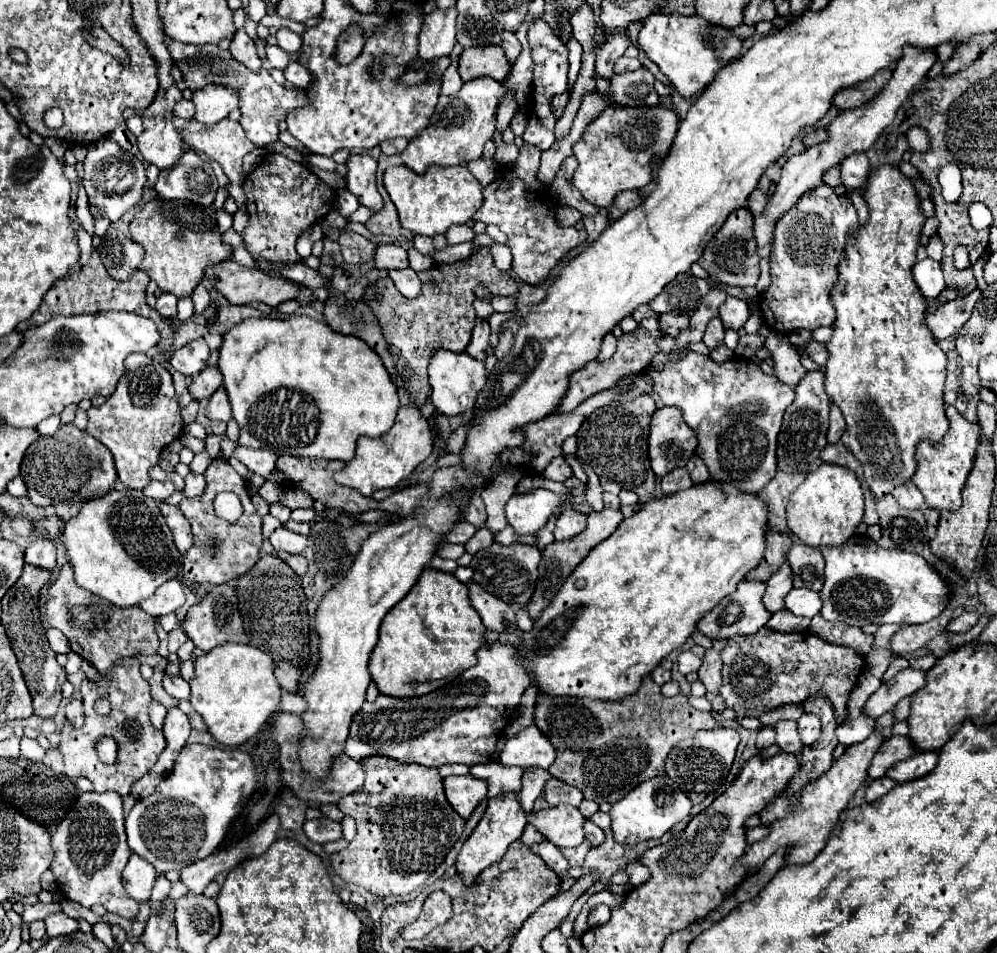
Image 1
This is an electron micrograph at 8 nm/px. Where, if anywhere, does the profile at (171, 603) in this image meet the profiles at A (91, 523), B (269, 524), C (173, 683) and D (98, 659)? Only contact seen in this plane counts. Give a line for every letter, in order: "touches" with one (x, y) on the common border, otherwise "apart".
A: touches (157, 587)
B: apart
C: apart
D: touches (146, 612)

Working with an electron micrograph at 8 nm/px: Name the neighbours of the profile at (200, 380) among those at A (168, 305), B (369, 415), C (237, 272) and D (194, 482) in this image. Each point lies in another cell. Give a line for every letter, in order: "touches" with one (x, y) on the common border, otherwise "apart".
A: apart
B: touches (221, 374)
C: apart
D: apart

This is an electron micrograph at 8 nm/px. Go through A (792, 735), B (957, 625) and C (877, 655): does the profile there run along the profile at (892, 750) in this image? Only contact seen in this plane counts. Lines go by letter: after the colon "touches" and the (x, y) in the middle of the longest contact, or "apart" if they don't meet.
A: apart
B: apart
C: apart

